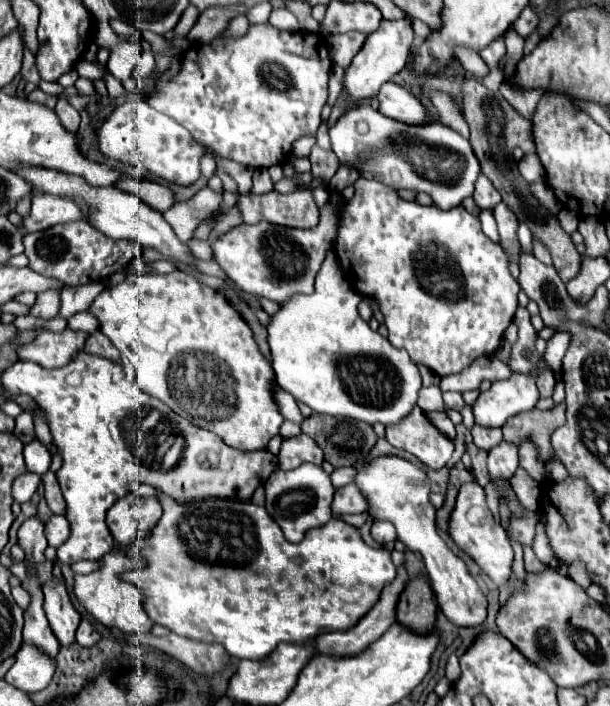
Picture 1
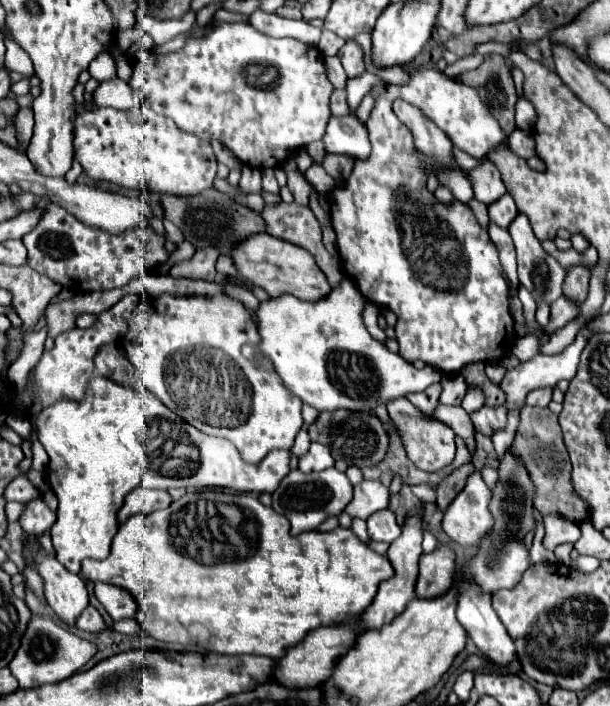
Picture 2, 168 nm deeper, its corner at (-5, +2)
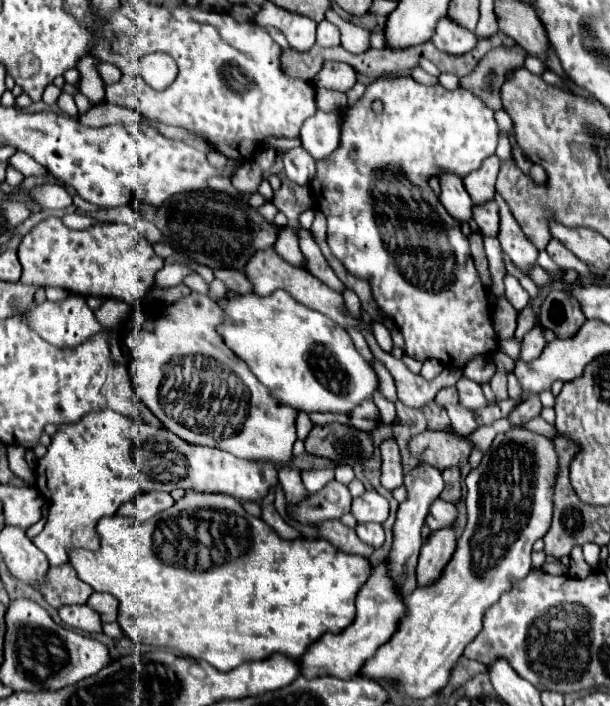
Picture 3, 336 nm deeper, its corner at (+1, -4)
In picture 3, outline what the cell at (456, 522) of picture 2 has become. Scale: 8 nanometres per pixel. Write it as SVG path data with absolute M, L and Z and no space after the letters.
M436 498L426 516L426 524L430 526L430 530L440 530L440 528L452 526L454 520L456 520L456 506L452 502Z

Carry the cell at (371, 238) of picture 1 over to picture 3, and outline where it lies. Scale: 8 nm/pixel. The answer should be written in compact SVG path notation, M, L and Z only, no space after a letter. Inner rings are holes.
M400 76L378 78L368 84L364 96L342 112L340 146L332 156L316 162L316 176L310 182L310 190L318 210L328 220L332 254L350 274L370 282L374 300L398 324L406 340L406 354L420 362L436 358L446 368L462 368L474 356L494 354L498 348L488 292L470 256L470 242L462 234L460 224L438 206L438 200L428 198L428 178L442 172L464 178L488 156L494 156L496 146L498 128L494 112L472 96L472 92L464 88L446 90L440 84L422 86L410 76ZM374 100L384 104L380 114L372 110Z

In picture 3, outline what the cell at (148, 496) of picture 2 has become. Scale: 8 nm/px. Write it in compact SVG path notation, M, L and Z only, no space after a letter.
M148 492L148 494L138 494L136 498L122 504L116 514L130 516L136 522L144 522L156 516L158 512L170 508L172 504L174 504L174 498L168 492Z

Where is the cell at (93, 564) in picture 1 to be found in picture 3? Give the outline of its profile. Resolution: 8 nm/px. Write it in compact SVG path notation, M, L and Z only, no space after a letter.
M194 490L186 492L172 508L152 516L150 520L146 520L142 524L132 522L128 526L128 518L110 516L110 518L102 518L98 522L96 532L100 538L100 548L98 550L72 548L68 552L68 562L76 570L78 578L82 582L86 582L88 586L92 586L94 592L108 592L118 600L118 624L124 630L124 634L130 636L136 644L172 648L172 650L178 650L182 656L206 660L208 664L212 664L220 672L228 672L232 668L238 668L242 662L266 660L274 652L280 652L280 654L286 654L292 658L302 658L306 648L310 644L314 644L322 634L342 632L348 624L352 624L352 618L356 618L354 600L356 600L356 594L360 590L360 584L364 584L364 580L368 578L368 568L370 568L370 562L366 558L344 554L344 552L336 550L332 544L328 544L326 540L304 540L304 538L282 540L264 520L246 514L236 498L224 496L224 494L200 494Z

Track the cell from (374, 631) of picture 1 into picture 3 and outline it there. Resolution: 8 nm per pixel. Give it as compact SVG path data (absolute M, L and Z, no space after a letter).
M418 464L416 468L412 468L406 474L404 486L408 490L408 498L398 508L398 518L396 518L396 524L394 524L394 544L392 544L392 550L388 554L388 568L390 568L396 584L400 588L404 588L404 596L408 596L408 592L412 592L412 588L416 588L414 568L416 568L416 560L418 560L418 554L420 554L420 546L422 546L420 528L424 526L424 518L428 514L428 508L430 508L432 500L436 500L438 494L442 492L444 482L442 482L442 474L440 474L438 468L434 468L430 464Z

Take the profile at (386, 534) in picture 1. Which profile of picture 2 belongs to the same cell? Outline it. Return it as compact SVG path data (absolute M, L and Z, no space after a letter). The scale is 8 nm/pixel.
M388 508L374 512L366 522L368 522L368 534L372 540L390 544L400 536L400 526L396 524L396 516Z

